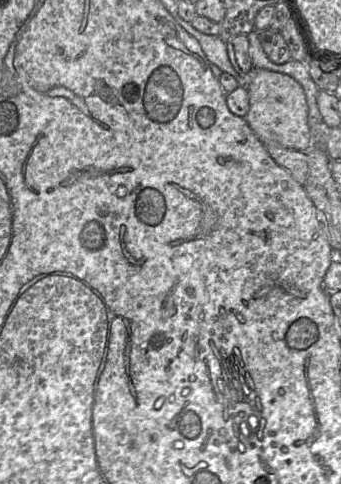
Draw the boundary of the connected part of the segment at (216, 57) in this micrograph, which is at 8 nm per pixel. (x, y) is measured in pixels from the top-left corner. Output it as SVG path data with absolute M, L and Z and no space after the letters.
M179 16L174 19L176 22L190 35L192 35L199 42L207 60L210 63L217 65L223 72L227 72L236 78L241 79L241 85L246 87L252 79L252 70L246 75L238 75L233 68L228 57L226 42L218 35L208 35L196 30L190 23Z

